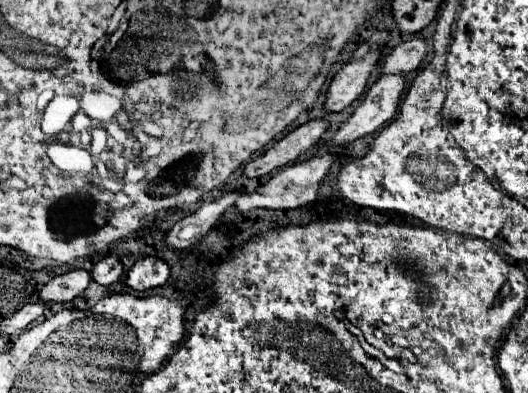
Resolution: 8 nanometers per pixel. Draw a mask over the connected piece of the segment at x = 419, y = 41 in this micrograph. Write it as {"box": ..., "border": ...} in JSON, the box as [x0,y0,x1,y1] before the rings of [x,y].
{"box":[383,34,427,74],"border":[[[415,34],[401,42],[393,52],[385,58],[383,72],[399,74],[399,72],[413,72],[421,66],[423,58],[427,56],[427,40],[421,34]]]}

